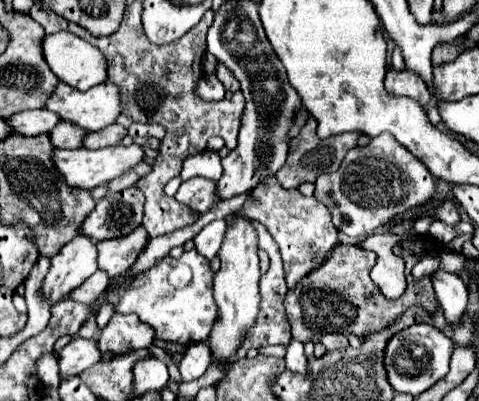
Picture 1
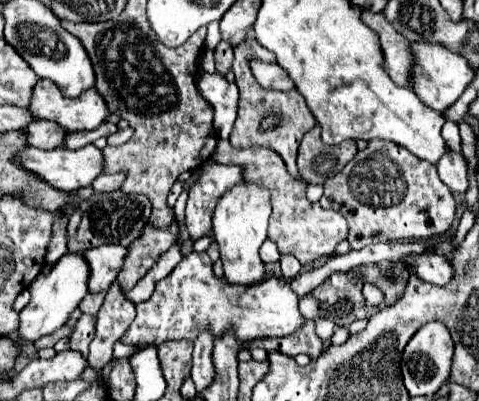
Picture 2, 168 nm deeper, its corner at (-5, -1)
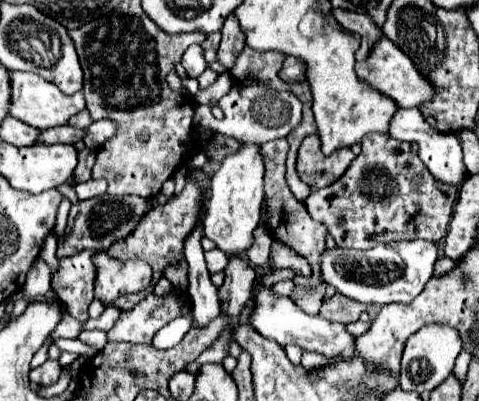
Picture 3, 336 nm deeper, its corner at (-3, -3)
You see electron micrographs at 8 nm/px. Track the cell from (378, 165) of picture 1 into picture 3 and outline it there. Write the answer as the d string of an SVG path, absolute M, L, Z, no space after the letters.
M369 132L361 140L361 154L351 162L347 172L331 186L317 190L305 202L307 212L313 220L327 226L329 234L335 238L339 248L375 248L375 244L391 242L391 240L431 240L439 242L447 236L447 226L451 222L451 214L457 202L457 186L437 182L419 156L411 154L411 146L407 142L393 140L387 134Z

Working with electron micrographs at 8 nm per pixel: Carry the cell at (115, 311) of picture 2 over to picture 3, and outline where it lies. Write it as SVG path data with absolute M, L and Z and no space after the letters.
M105 250L95 252L95 298L109 304L121 294L143 290L143 282L151 282L151 266L143 260L115 260Z

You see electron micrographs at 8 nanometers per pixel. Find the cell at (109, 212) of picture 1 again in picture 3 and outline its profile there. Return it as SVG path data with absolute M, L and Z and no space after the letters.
M103 194L103 196L91 198L87 202L77 202L71 208L67 232L65 232L63 240L59 240L57 258L75 256L77 252L87 250L87 248L107 250L115 240L123 240L125 236L129 236L149 208L151 208L149 202L141 196L109 196L109 194Z

